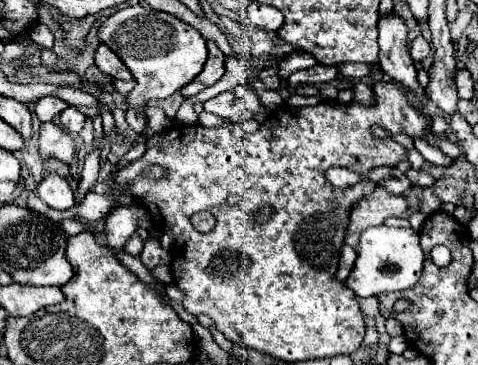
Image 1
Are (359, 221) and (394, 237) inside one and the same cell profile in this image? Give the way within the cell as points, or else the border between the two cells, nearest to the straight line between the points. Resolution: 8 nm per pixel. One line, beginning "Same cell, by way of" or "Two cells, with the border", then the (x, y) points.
Two cells, with the border (357, 249), (360, 243), (360, 236), (364, 233), (364, 230), (367, 230), (368, 228), (373, 228), (374, 226), (384, 225)

